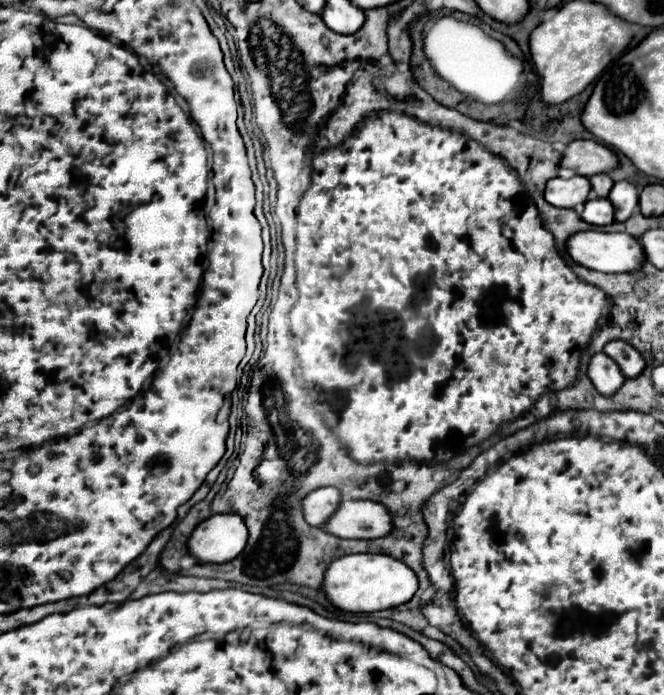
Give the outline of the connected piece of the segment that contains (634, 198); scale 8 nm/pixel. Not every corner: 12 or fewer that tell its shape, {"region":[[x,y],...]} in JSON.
{"region":[[615,182],[607,198],[615,222],[637,212],[639,194],[629,182]]}

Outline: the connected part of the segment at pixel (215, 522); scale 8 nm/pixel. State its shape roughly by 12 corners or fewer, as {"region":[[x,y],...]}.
{"region":[[237,514],[207,518],[187,542],[205,564],[233,560],[247,544]]}

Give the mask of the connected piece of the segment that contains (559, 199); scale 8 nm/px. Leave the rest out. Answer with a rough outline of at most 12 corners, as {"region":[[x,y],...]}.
{"region":[[583,176],[551,178],[545,200],[557,208],[585,204],[591,184]]}

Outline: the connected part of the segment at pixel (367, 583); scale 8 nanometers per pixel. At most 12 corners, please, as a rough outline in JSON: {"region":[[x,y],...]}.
{"region":[[347,554],[321,590],[343,612],[409,602],[417,576],[387,554]]}

